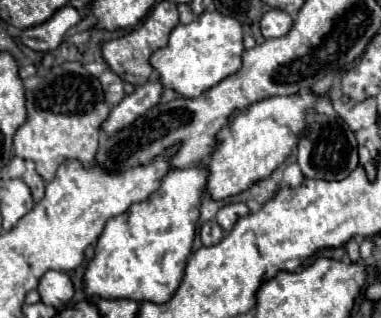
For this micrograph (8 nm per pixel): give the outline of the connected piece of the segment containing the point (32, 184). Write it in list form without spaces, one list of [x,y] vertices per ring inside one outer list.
[[[27,160],[25,166],[27,166],[27,170],[25,170],[25,174],[23,174],[23,182],[31,188],[31,192],[33,192],[33,200],[39,202],[39,200],[45,196],[45,180],[37,174],[35,164],[33,164],[31,160]]]

